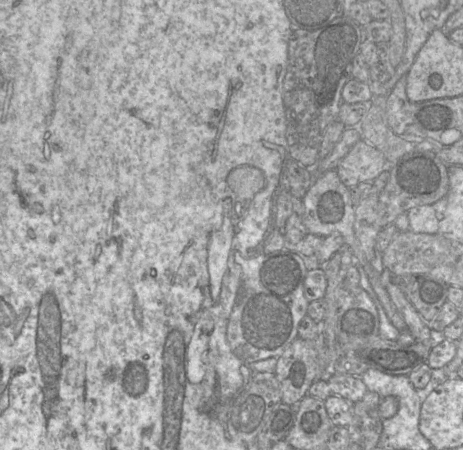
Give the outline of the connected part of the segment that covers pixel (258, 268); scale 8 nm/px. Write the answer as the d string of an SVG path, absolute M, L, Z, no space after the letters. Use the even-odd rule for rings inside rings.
M287 249L251 257L234 253L235 262L241 267L241 276L227 325L227 340L232 352L243 362L278 358L298 338L298 327L307 315L309 304L304 296L307 269L302 257Z

